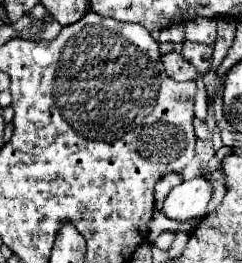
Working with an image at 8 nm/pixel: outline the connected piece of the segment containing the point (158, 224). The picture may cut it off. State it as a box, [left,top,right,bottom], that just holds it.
[147,210,191,242]

